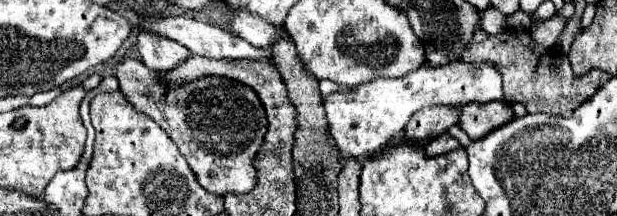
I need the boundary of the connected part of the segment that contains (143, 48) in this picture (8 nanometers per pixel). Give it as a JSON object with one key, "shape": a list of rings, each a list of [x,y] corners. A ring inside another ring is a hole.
{"shape":[[[146,31],[138,33],[136,45],[140,47],[138,51],[144,65],[156,73],[172,71],[190,57],[190,51],[184,45]]]}

